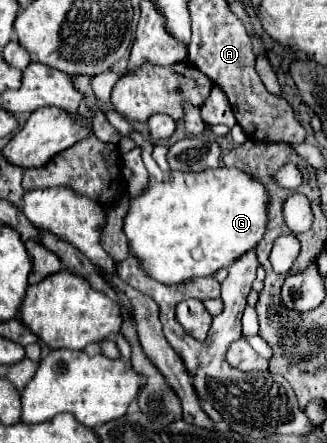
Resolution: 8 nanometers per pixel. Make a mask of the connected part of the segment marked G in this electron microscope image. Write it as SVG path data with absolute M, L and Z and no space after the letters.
M116 111L107 112L107 119L121 134L132 139L142 152L142 159L151 174L149 190L131 202L129 214L125 218L125 234L129 238L129 248L135 258L141 260L143 270L163 282L163 284L179 284L193 276L213 276L217 270L231 266L239 256L247 250L253 250L257 242L267 232L267 214L269 214L269 194L267 188L255 178L247 176L239 168L211 168L205 172L161 172L153 162L154 145L137 131Z

